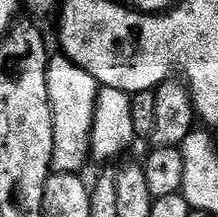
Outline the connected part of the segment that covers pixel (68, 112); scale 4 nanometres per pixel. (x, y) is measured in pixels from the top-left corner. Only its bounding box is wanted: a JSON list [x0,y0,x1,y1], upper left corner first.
[47,54,99,173]

